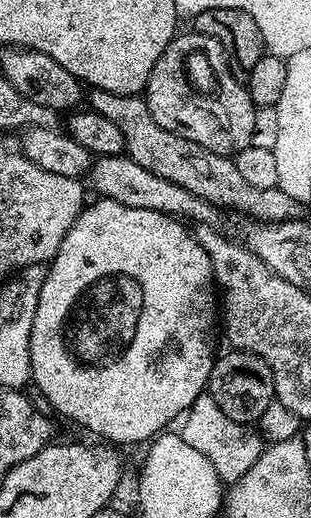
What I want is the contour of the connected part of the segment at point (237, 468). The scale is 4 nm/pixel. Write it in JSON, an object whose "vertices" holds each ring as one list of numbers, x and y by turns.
{"vertices":[[207,393,200,395,190,405,181,425,179,434,183,441,199,449,199,453,203,453,203,457,215,465,217,476,229,485,236,483,239,477,243,477,243,473,247,473,247,469,251,469,251,465,255,465,263,450,262,436,252,426,231,421,231,417,227,417,227,413,223,413,223,409,219,409,219,405,215,405]]}

